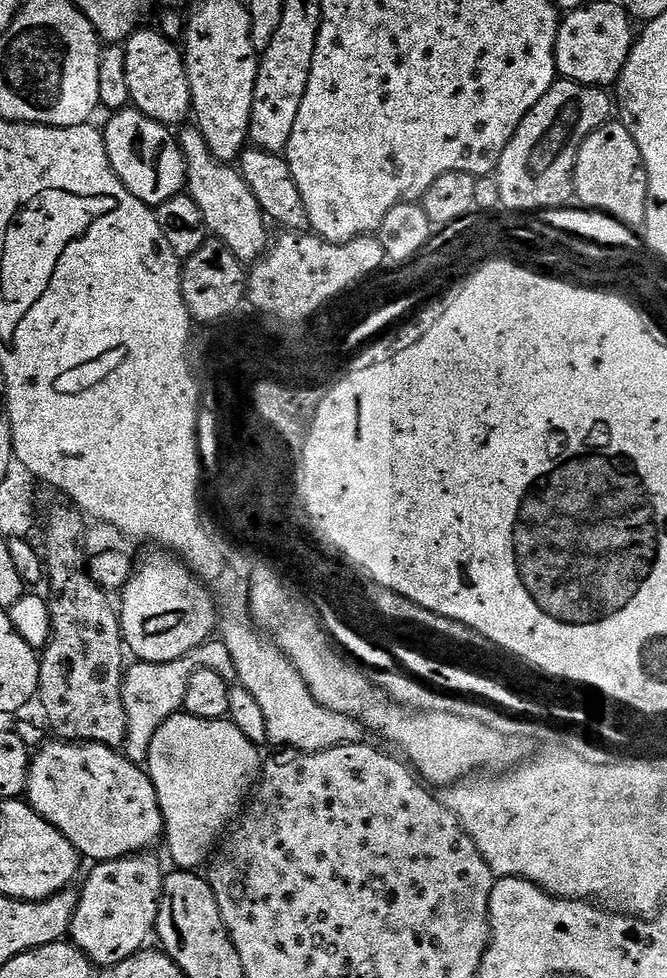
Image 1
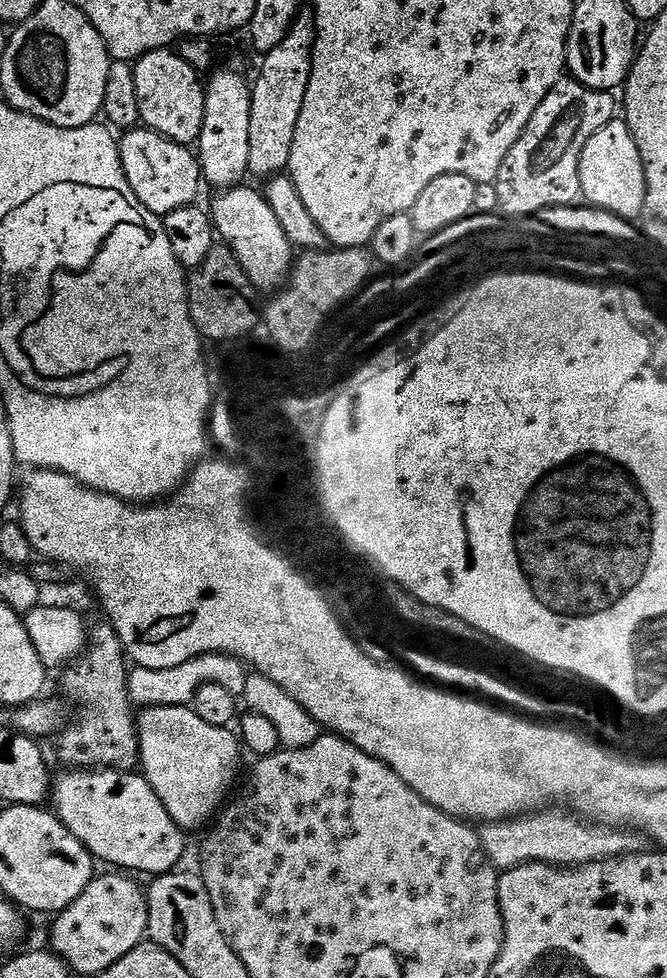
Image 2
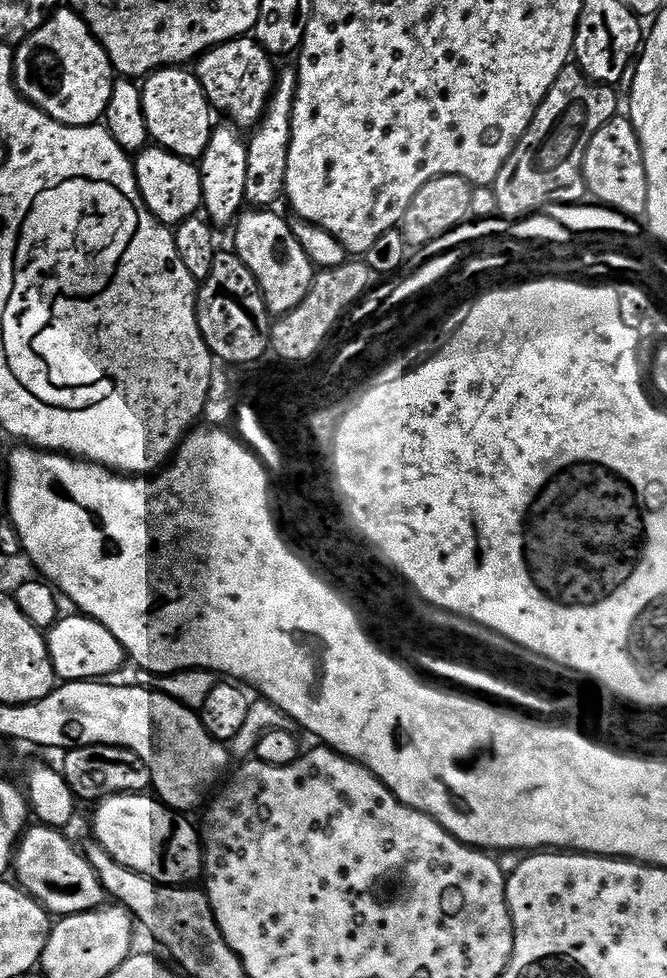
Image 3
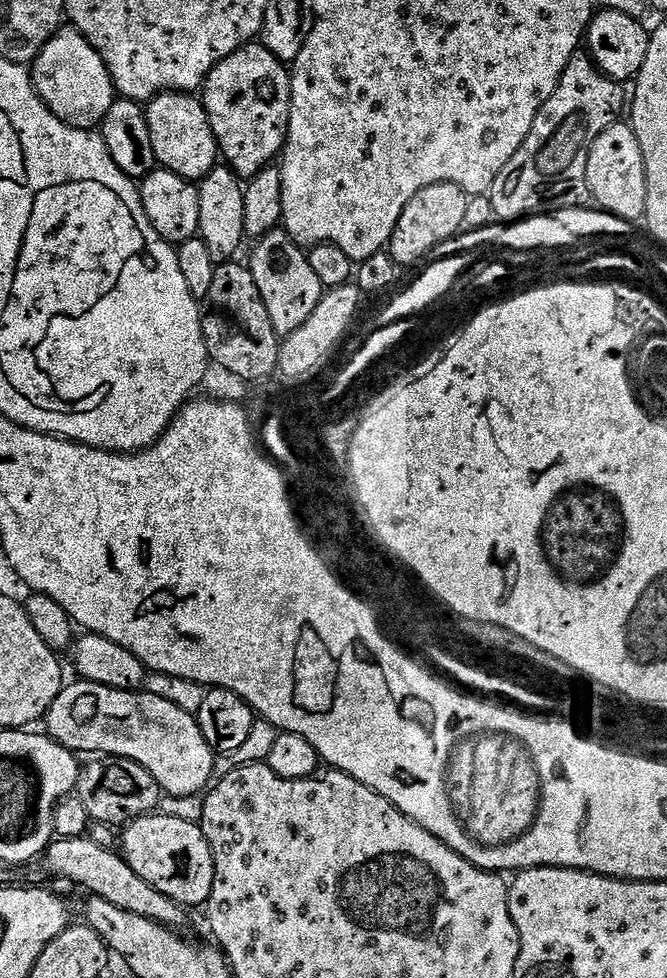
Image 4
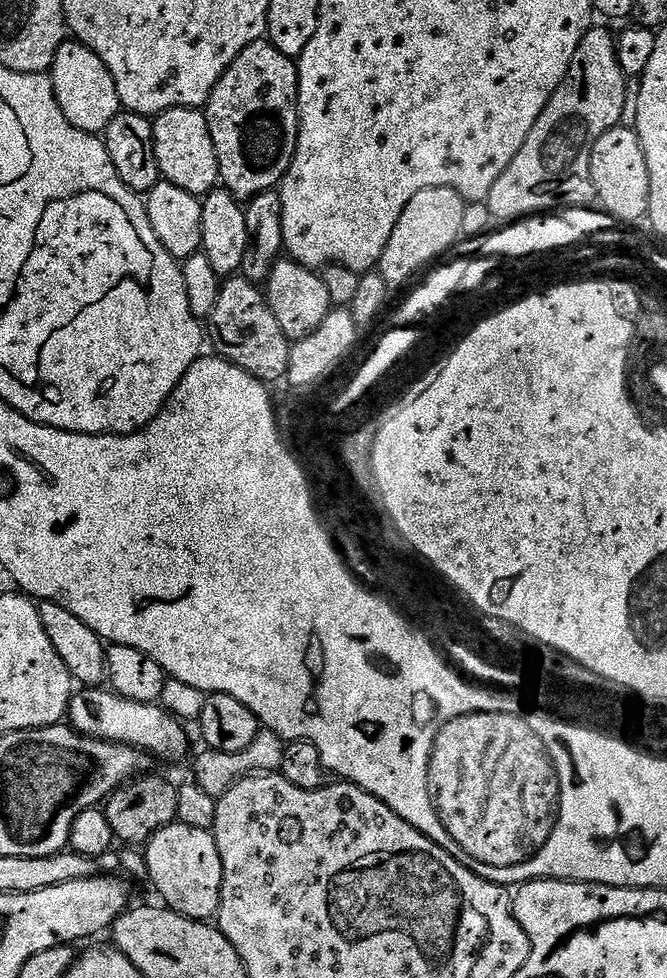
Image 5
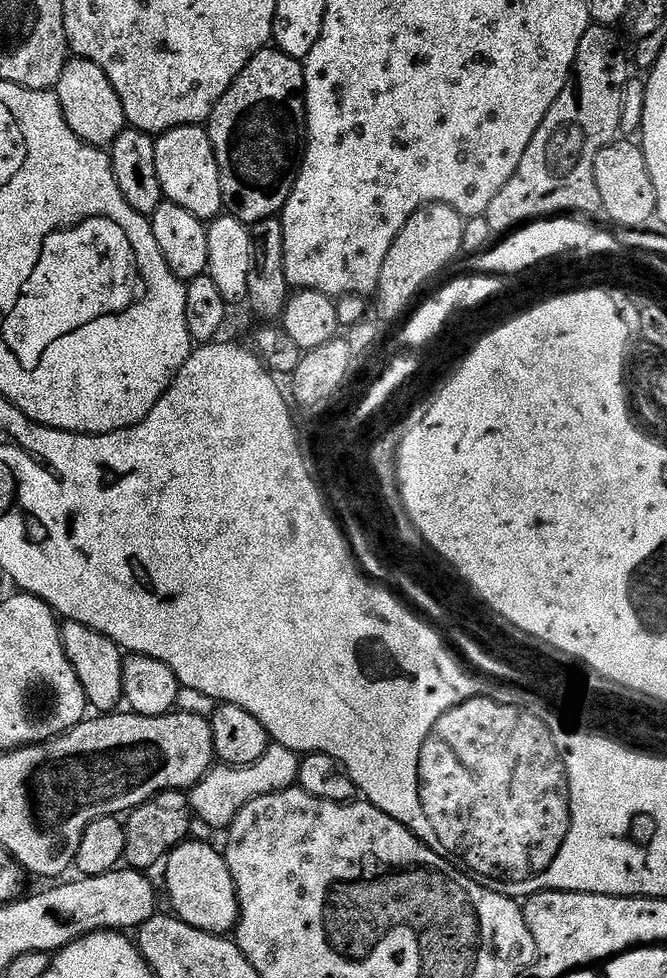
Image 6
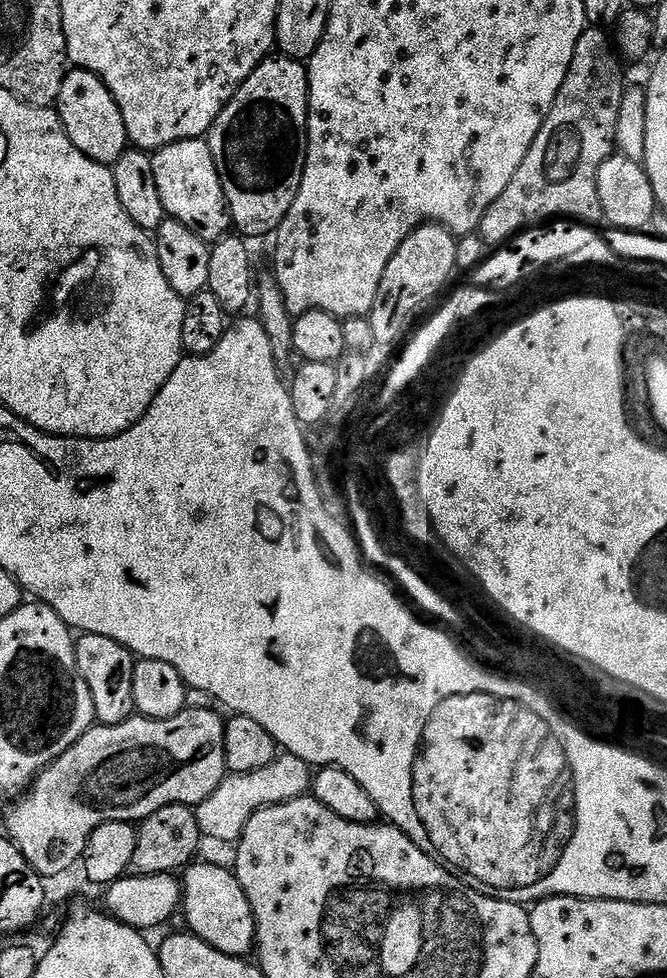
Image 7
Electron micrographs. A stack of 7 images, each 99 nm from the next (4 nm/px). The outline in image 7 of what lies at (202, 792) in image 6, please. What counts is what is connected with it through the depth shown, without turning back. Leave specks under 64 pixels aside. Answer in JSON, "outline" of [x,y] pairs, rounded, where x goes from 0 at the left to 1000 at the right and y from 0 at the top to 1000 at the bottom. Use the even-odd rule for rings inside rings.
{"outline":[[[420,771],[411,779],[405,779],[405,783],[396,783],[393,787],[337,793],[327,808],[321,808],[309,820],[292,823],[301,856],[312,858],[313,855],[330,863],[352,864],[369,849],[369,843],[387,828],[463,813],[469,792],[469,786],[453,775]]]}

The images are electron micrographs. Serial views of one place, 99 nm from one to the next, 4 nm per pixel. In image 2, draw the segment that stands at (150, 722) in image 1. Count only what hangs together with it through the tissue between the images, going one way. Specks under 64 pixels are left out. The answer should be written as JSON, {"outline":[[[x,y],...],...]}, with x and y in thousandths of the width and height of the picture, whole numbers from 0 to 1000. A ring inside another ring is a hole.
{"outline":[[[330,668],[298,671],[273,681],[256,682],[255,685],[225,686],[222,683],[202,682],[192,693],[192,711],[199,721],[217,723],[277,723],[295,710],[295,706],[309,699],[324,699],[337,702],[355,715],[367,708],[372,687],[367,680],[345,671]]]}

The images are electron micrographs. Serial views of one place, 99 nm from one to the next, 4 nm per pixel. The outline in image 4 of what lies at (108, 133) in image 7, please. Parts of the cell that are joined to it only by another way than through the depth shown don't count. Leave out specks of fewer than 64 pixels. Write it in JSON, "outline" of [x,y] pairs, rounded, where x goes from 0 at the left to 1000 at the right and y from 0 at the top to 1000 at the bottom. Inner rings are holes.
{"outline":[[[93,27],[61,47],[54,60],[46,62],[45,73],[48,85],[78,116],[114,131],[142,132],[177,100],[174,87],[153,55],[106,27]]]}

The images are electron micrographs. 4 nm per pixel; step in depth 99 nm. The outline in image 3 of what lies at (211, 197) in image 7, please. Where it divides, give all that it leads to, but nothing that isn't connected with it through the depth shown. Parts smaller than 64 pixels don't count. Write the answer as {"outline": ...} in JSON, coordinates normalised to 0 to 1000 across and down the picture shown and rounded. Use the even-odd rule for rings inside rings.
{"outline":[[[276,67],[240,70],[214,83],[210,95],[223,140],[238,150],[274,164],[298,165],[318,140],[321,111],[312,105],[292,73]]]}

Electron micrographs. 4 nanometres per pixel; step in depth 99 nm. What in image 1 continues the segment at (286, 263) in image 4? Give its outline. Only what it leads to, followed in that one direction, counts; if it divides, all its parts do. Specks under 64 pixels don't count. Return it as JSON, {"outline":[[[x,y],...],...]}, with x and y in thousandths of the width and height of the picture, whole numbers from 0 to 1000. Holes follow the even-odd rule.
{"outline":[[[271,130],[267,144],[279,166],[280,199],[288,200],[291,207],[297,207],[297,215],[303,215],[303,223],[309,223],[313,238],[322,244],[339,247],[339,252],[351,256],[351,260],[361,268],[388,266],[405,253],[405,229],[387,211],[387,202],[375,198],[375,190],[369,190],[369,186],[352,171],[331,167],[321,160],[315,149],[309,149],[309,141],[303,141],[298,131]]]}

